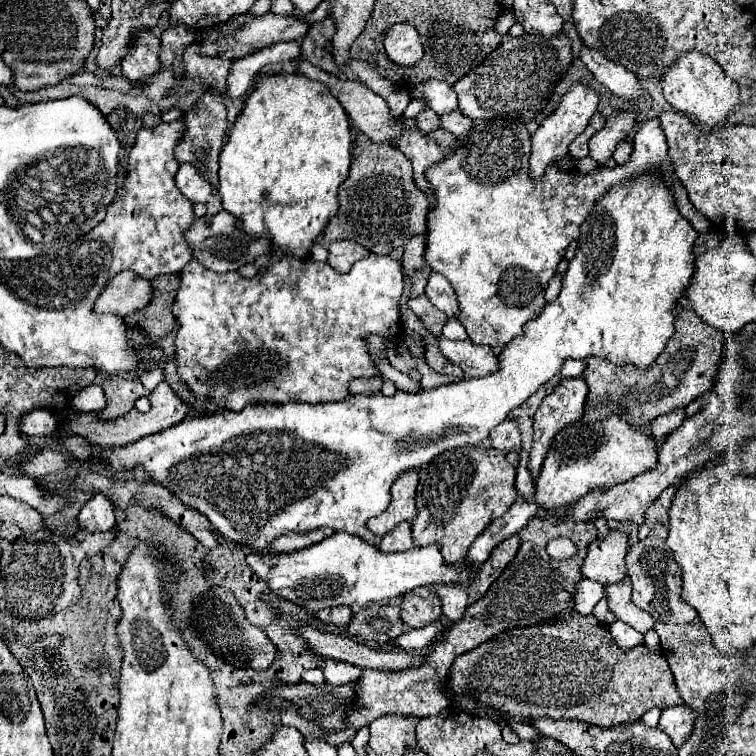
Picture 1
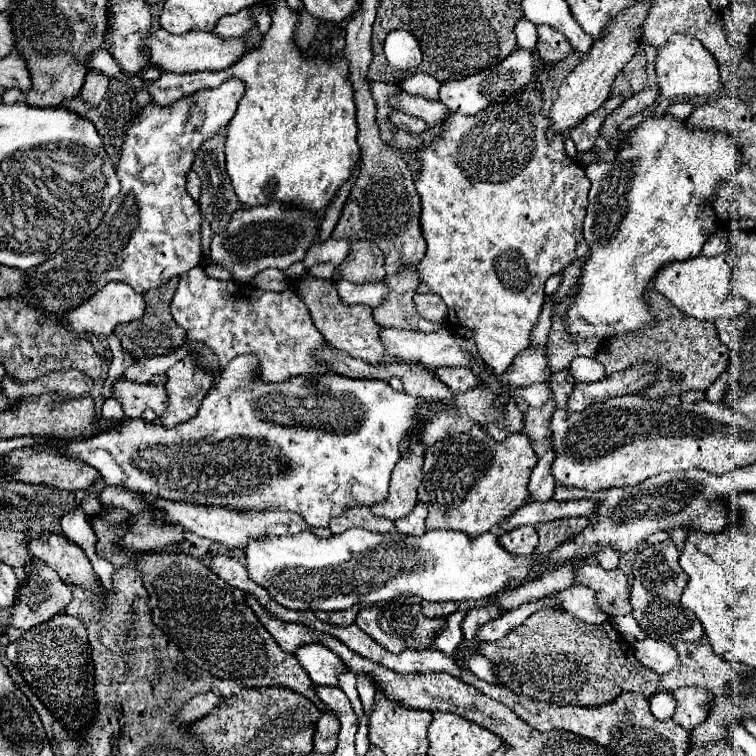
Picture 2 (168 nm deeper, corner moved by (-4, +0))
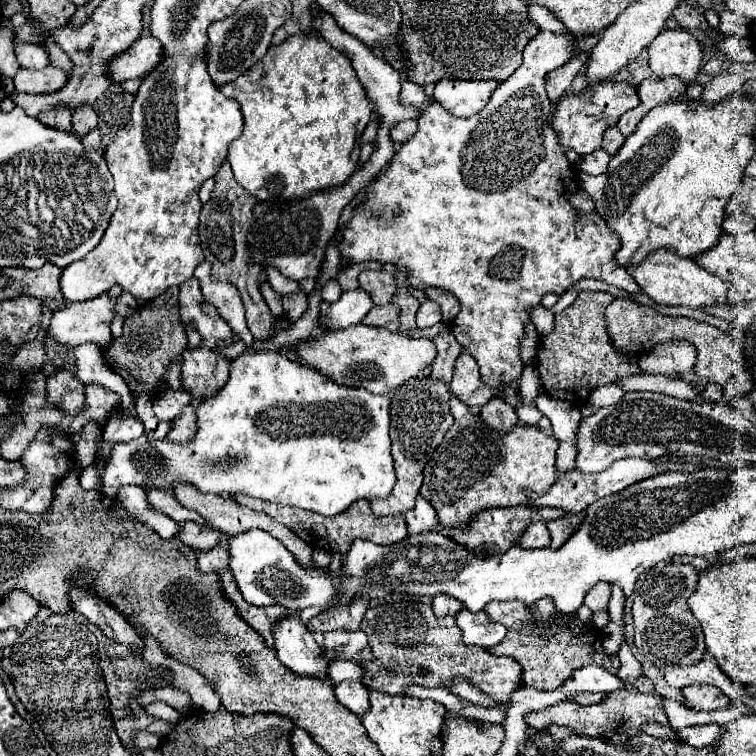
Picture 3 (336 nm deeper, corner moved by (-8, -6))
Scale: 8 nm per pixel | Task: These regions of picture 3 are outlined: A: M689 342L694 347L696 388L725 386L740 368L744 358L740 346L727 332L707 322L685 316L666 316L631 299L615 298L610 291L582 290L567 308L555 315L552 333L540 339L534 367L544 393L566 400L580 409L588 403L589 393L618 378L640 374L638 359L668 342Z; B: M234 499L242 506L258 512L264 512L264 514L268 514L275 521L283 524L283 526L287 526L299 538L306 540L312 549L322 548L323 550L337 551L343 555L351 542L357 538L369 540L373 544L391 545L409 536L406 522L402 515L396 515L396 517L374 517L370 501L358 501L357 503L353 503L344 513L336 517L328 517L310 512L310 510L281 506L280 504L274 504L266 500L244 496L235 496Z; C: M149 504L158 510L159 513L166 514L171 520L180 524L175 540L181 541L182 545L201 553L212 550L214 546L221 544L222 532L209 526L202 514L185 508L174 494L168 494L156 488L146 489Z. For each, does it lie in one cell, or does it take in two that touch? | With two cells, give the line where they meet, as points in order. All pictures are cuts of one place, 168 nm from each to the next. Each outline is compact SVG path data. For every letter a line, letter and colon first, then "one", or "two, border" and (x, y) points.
A: two, border (615, 299), (603, 312), (608, 338), (619, 352), (624, 355), (634, 356), (637, 359)
B: one
C: two, border (180, 525), (184, 521), (189, 520), (199, 525), (207, 525)

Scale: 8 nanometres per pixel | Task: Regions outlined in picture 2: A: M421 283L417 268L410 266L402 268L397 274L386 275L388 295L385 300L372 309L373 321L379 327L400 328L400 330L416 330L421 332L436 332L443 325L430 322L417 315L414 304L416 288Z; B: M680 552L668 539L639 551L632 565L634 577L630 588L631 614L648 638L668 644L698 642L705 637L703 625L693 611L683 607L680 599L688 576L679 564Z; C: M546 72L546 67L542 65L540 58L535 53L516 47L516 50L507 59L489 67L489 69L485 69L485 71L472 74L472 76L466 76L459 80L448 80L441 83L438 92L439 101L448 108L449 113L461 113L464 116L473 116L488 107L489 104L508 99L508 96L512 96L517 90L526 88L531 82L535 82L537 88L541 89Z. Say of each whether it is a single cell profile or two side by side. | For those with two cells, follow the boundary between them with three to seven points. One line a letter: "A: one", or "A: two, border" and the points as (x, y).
A: one
B: one
C: one

